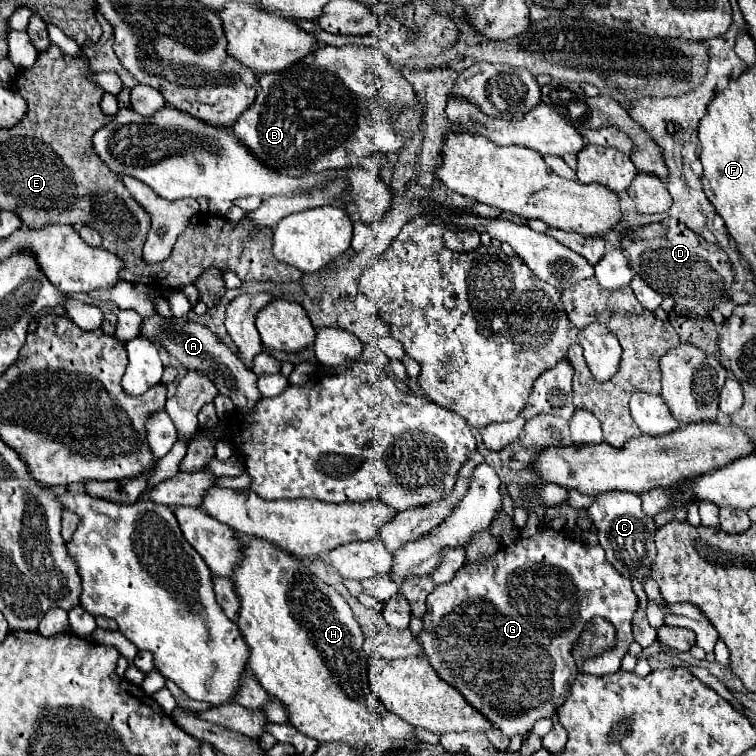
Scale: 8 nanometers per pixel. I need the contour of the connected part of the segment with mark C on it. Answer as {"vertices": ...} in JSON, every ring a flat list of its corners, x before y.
{"vertices":[[605,492,595,498,595,502,587,508,593,524,599,532,599,544,607,554,607,560,621,572,621,576,629,576,631,580,641,580,651,576,651,566,655,560,655,520,649,518,641,510,641,498,633,492]]}

